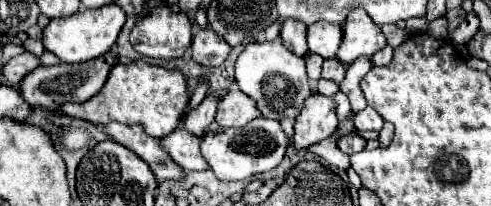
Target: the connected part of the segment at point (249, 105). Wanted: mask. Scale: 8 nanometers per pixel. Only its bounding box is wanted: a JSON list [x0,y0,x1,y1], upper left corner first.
[215,87,259,127]

